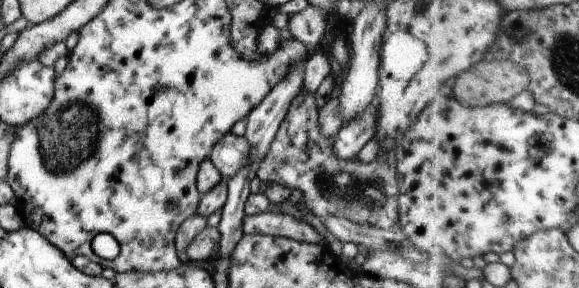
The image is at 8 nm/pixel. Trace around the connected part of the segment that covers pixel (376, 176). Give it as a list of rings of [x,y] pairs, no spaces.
[[[304,86],[298,92],[298,96],[292,100],[290,110],[278,129],[274,140],[269,144],[268,152],[260,160],[256,177],[262,184],[282,184],[290,190],[300,190],[304,195],[306,208],[318,218],[326,220],[328,216],[341,216],[361,225],[373,225],[381,228],[396,226],[400,220],[398,196],[400,190],[397,181],[397,165],[395,148],[388,154],[379,154],[375,160],[364,163],[358,158],[358,154],[352,160],[340,160],[334,154],[334,139],[321,134],[318,116],[320,107],[316,104],[314,94],[310,94]]]

